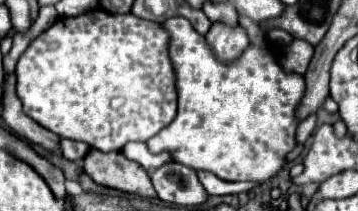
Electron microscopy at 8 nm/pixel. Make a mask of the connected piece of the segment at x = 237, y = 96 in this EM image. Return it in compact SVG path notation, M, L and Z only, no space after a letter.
M171 17L163 21L161 27L163 25L169 33L169 59L177 77L177 117L173 119L173 123L169 123L169 127L161 129L147 141L149 151L169 151L173 155L173 161L183 163L195 171L211 171L225 181L267 183L277 171L285 167L285 155L295 147L295 111L305 91L303 77L295 73L285 73L277 63L273 47L261 49L251 45L237 61L223 65L215 59L213 51L205 43L205 37L197 35L187 19Z

